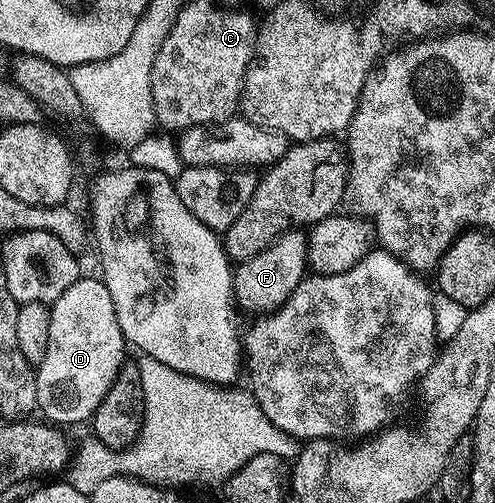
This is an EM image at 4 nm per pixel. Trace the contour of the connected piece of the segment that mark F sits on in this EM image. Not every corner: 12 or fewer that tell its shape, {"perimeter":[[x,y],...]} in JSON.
{"perimeter":[[282,232],[233,272],[235,300],[274,310],[308,271],[308,233]]}

